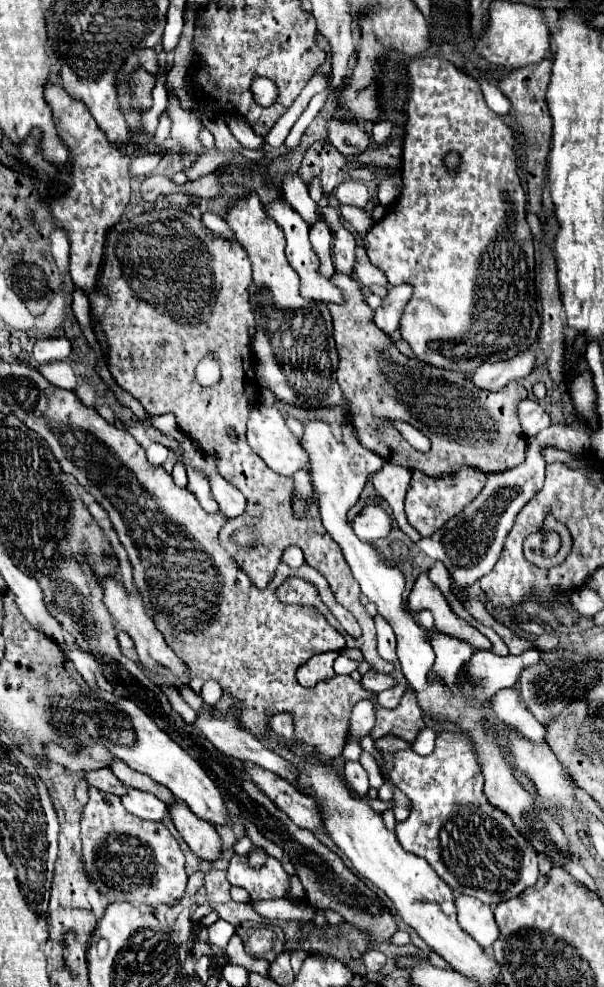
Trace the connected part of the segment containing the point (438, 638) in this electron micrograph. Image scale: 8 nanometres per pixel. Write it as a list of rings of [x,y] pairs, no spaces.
[[[432,628],[432,630],[426,630],[430,636],[430,644],[436,652],[436,662],[434,662],[434,668],[432,668],[432,674],[428,678],[436,678],[436,682],[444,682],[448,688],[462,688],[458,686],[458,678],[462,678],[462,670],[466,666],[466,662],[470,662],[474,650],[470,644],[462,642],[462,640],[456,640],[454,636],[448,636],[444,632],[440,632],[438,628]]]

